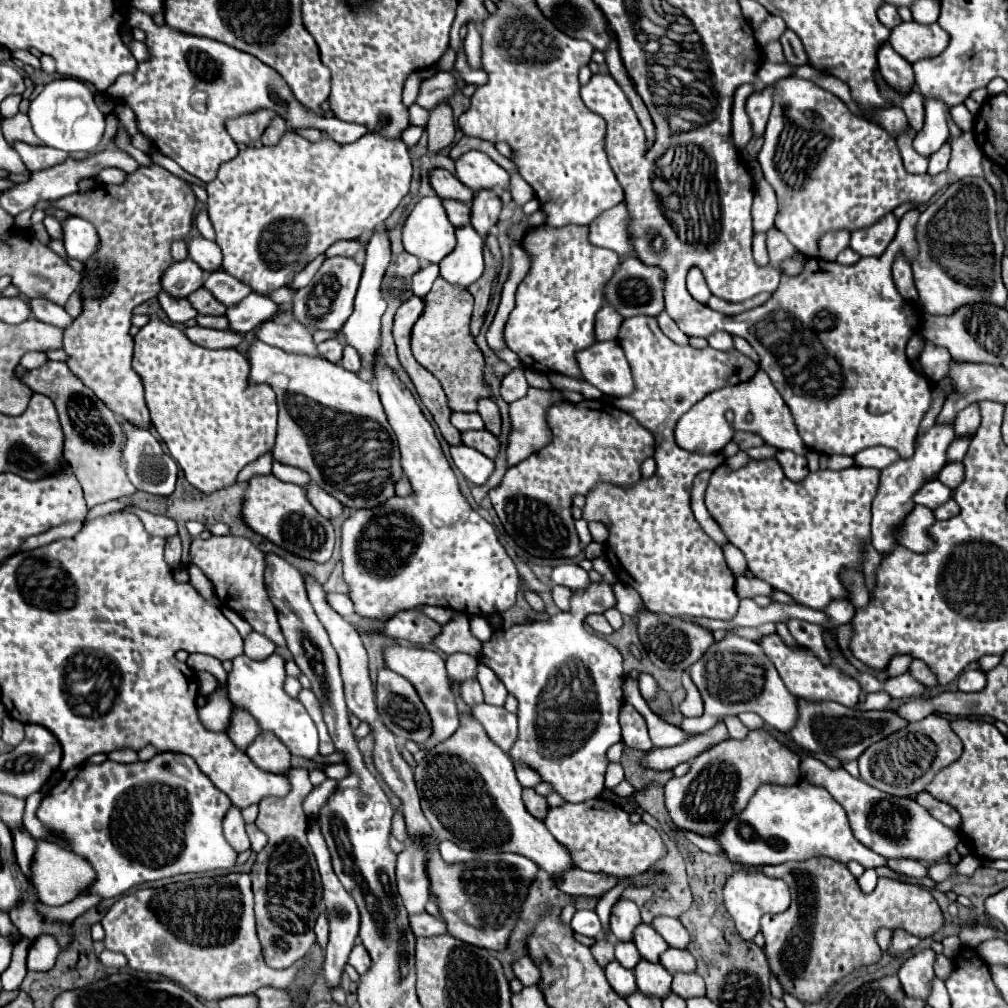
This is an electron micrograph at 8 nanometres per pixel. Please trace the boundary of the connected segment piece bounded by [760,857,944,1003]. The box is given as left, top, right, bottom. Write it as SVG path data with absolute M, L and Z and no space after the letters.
M816 857L774 867L766 865L760 871L786 881L792 891L792 905L782 915L762 917L762 933L766 939L764 953L772 973L782 983L782 989L800 1001L816 1003L846 973L860 965L876 963L880 959L880 947L874 935L880 927L900 927L924 939L944 925L942 911L928 889L880 877L876 889L866 895L848 867L832 859Z

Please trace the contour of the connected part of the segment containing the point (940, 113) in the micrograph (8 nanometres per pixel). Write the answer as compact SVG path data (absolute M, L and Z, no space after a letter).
M926 99L926 123L920 133L916 133L912 147L918 155L930 157L936 153L950 137L946 125L946 107L938 99Z

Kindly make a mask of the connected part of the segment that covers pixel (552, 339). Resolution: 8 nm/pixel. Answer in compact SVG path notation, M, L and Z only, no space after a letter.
M543 224L522 238L521 247L530 257L530 269L518 285L516 307L506 321L504 339L528 369L582 379L574 355L596 343L594 317L604 303L602 289L620 265L614 251L594 247L586 237L588 227L568 225L556 229Z

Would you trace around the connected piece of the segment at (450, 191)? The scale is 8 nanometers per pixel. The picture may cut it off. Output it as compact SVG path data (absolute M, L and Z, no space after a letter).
M432 169L428 173L428 177L430 177L432 189L436 191L436 195L440 199L454 199L454 201L462 201L462 203L470 203L472 201L472 191L468 187L464 187L446 169Z

